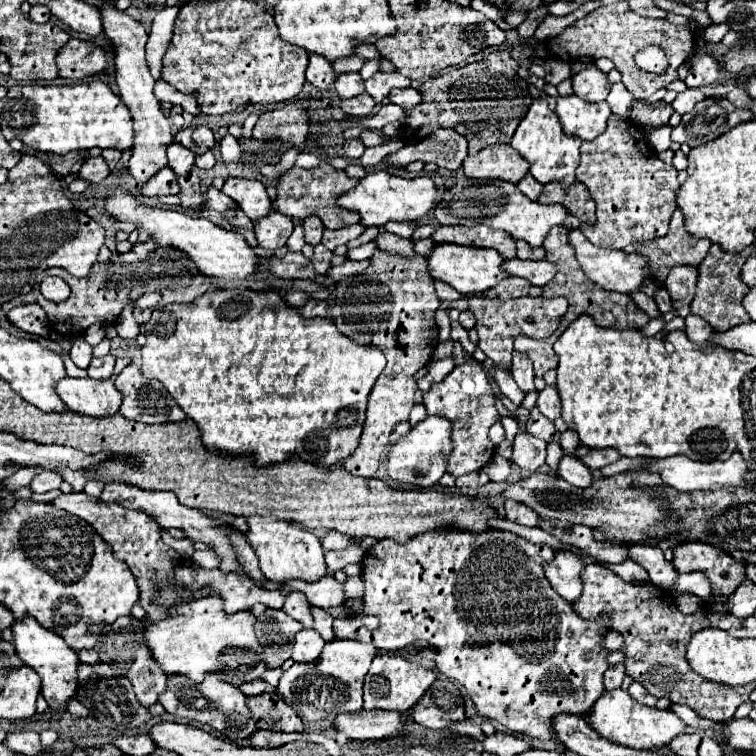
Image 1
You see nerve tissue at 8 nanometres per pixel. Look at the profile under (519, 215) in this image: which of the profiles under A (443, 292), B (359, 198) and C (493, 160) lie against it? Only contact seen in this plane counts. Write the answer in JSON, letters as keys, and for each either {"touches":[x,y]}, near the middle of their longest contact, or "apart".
{"A":"apart","B":{"touches":[437,202]},"C":{"touches":[491,178]}}

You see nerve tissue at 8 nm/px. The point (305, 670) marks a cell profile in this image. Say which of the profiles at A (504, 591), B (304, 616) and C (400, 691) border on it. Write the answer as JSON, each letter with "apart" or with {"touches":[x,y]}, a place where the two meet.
{"A":{"touches":[357,641]},"B":"apart","C":{"touches":[363,681]}}

